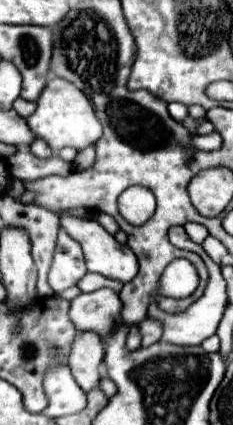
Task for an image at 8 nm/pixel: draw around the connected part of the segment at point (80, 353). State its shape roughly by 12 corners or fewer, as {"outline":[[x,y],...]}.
{"outline":[[80,333],[72,345],[70,369],[88,393],[102,379],[104,343]]}

